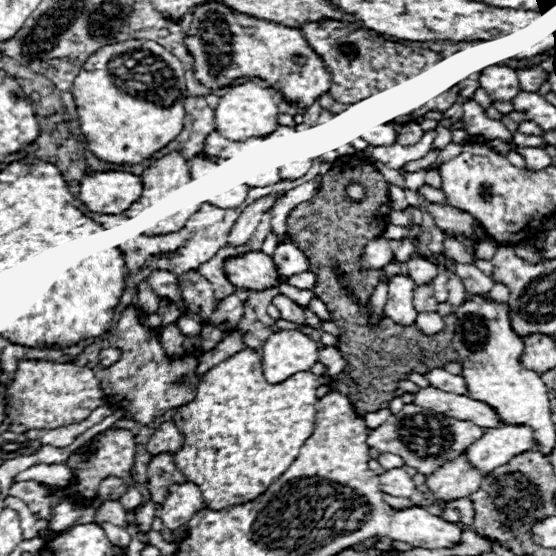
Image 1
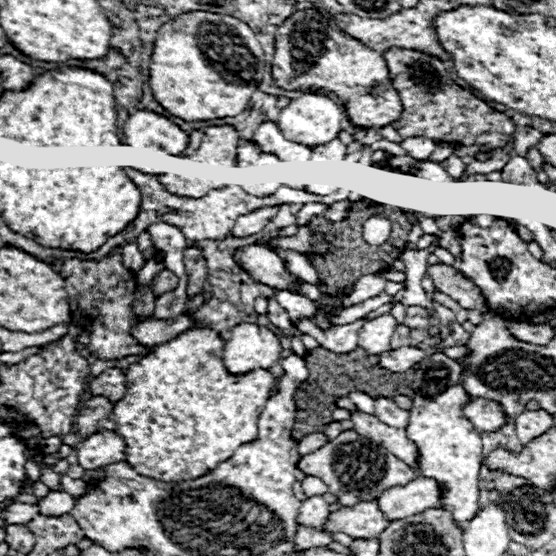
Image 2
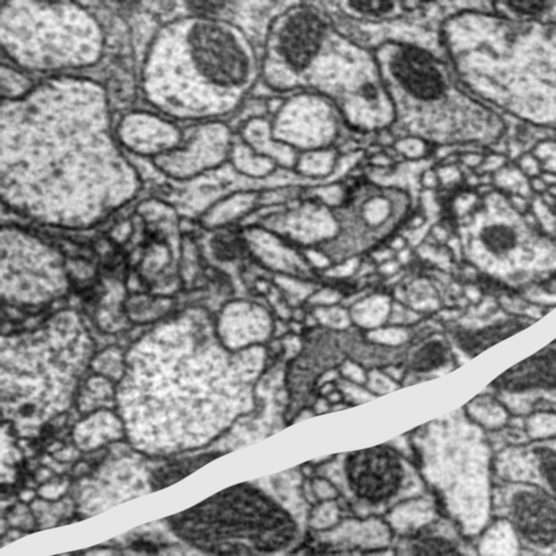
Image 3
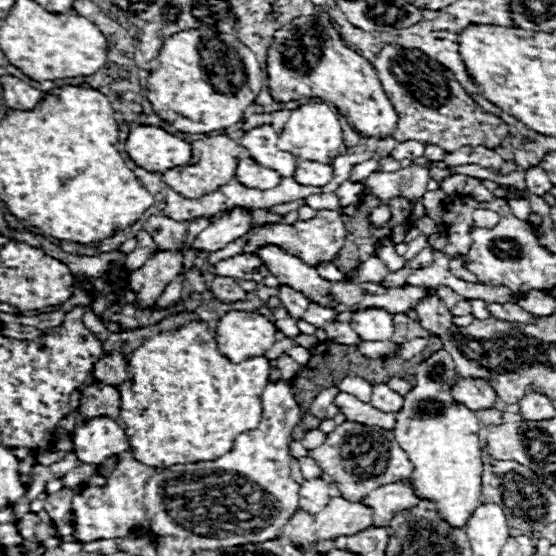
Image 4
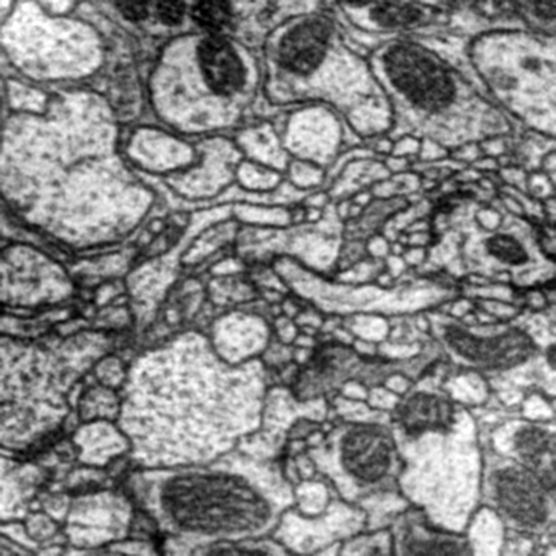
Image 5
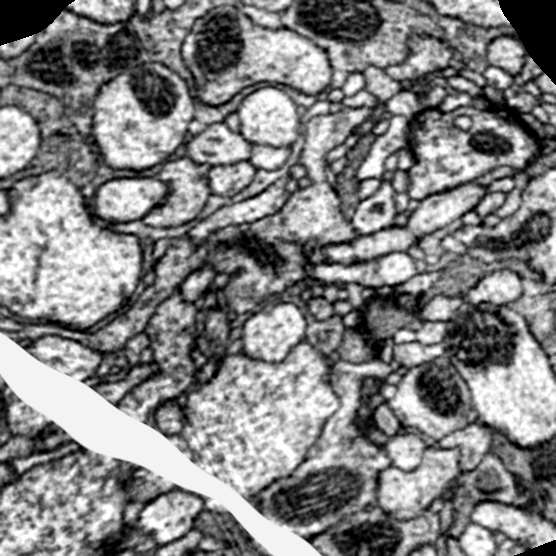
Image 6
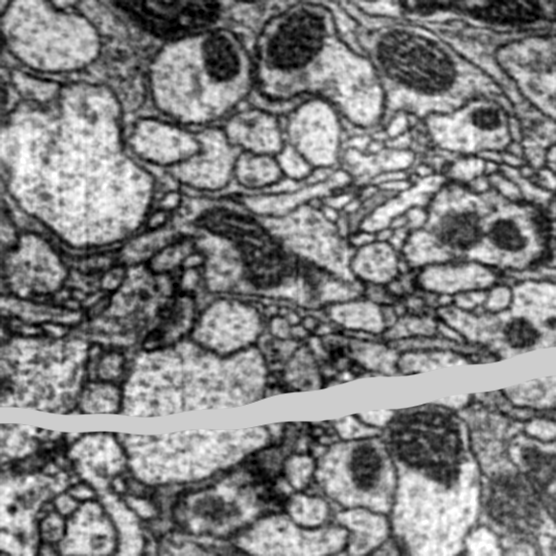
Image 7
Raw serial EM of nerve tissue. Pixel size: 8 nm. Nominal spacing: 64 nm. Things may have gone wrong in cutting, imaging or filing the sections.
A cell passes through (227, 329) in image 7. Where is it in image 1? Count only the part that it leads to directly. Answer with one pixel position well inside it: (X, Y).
(287, 353)

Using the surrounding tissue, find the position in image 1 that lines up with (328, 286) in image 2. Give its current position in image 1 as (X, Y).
(332, 269)

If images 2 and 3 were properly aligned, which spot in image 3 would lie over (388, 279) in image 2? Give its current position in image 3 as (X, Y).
(386, 257)

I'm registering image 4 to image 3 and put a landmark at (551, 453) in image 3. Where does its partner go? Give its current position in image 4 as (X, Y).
(542, 434)

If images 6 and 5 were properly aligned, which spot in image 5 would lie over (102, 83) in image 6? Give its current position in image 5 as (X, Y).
(176, 40)

